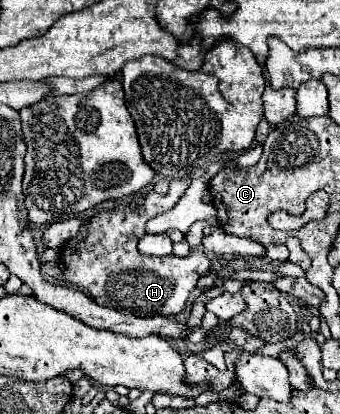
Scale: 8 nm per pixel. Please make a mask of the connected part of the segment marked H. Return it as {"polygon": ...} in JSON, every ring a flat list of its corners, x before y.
{"polygon":[[172,179,166,195,150,191,140,207,118,205,114,209,100,211,90,219,82,219,78,235,66,241,60,249,64,281,88,293,102,307,136,313,140,317,178,315,186,307,196,281,212,271,212,261,202,251,190,251,186,257,146,257,144,253,138,253,138,241,144,237,146,221,172,209,188,185,190,181]]}

